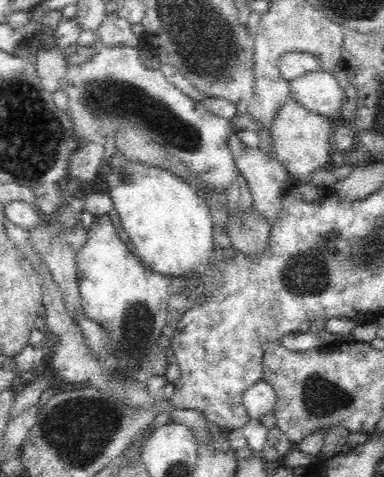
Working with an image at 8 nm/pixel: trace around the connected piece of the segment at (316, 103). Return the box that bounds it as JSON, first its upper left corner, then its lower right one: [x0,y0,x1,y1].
[288,68,345,118]

